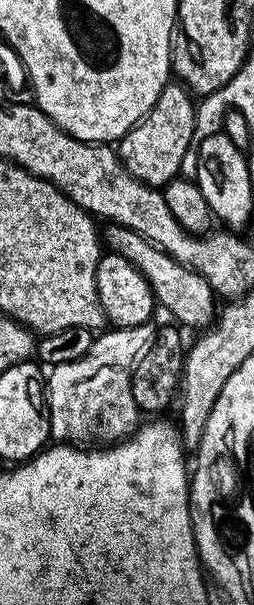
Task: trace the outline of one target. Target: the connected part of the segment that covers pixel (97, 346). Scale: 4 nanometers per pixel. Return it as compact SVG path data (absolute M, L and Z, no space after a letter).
M148 321L138 326L106 329L94 337L91 348L79 360L59 364L48 371L45 404L49 436L54 443L104 448L128 438L137 429L139 411L131 396L131 376L134 364L157 335L158 327L153 325Z

